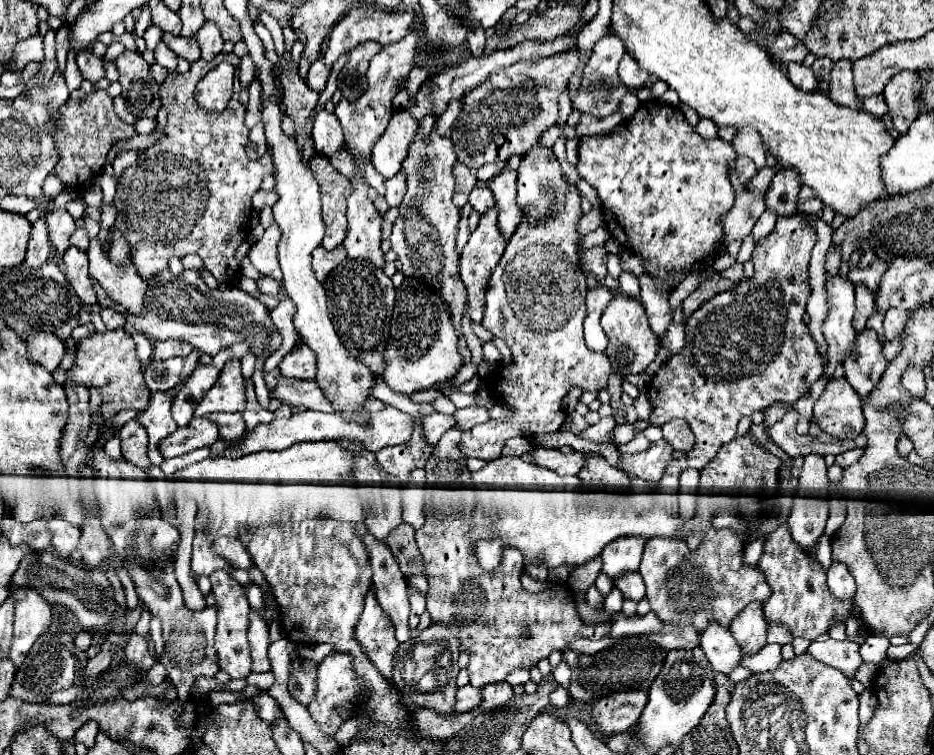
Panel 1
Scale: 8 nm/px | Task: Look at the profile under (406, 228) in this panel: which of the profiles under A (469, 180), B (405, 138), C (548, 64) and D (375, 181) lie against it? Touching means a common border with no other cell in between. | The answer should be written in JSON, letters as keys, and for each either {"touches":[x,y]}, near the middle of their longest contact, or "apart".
{"A":{"touches":[454,176]},"B":{"touches":[407,149]},"C":{"touches":[454,148]},"D":"apart"}

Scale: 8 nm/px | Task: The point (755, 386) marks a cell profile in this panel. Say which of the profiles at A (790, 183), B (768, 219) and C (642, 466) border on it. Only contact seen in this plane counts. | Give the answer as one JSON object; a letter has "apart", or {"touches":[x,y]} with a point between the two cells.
{"A":{"touches":[788,215]},"B":{"touches":[769,232]},"C":{"touches":[664,471]}}

